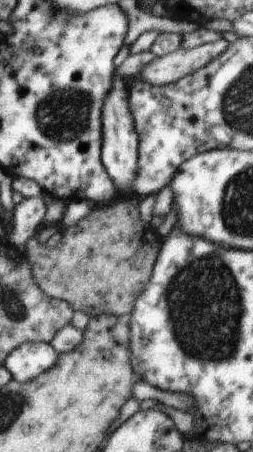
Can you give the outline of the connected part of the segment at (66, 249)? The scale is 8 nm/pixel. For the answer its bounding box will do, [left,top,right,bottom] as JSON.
[24,196,162,316]

